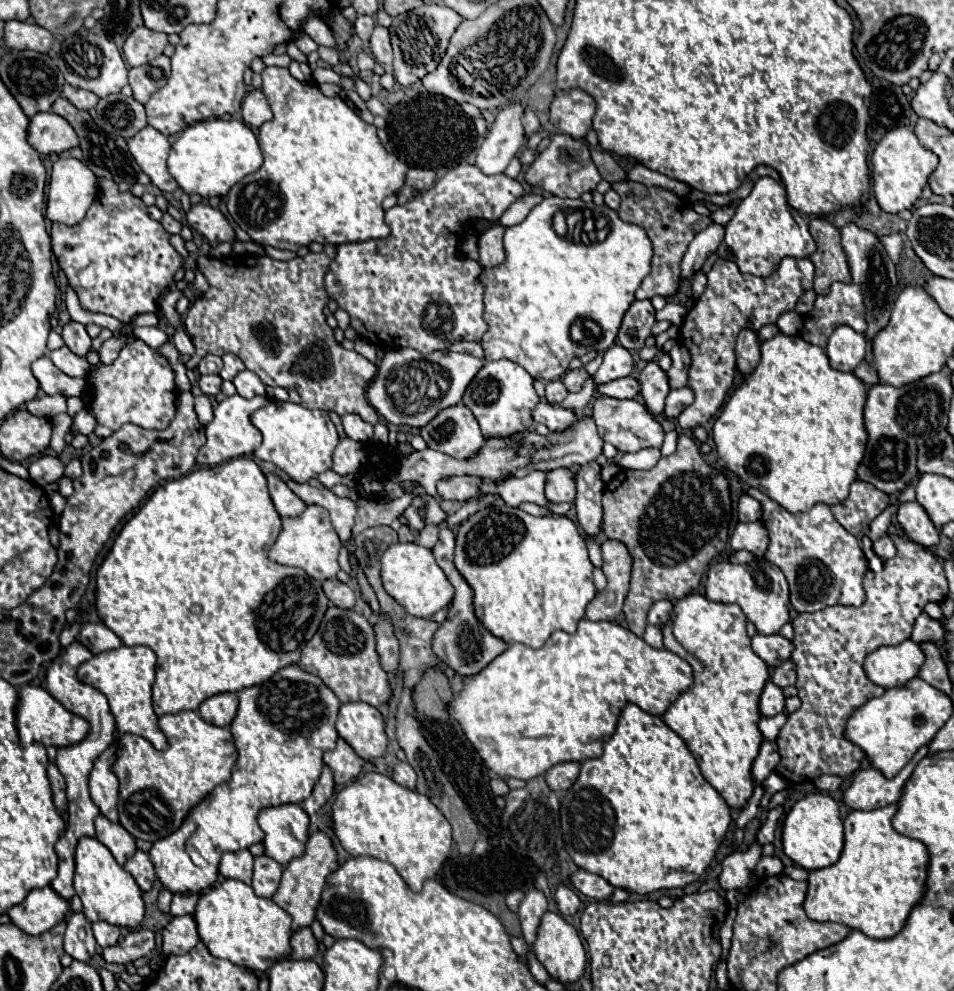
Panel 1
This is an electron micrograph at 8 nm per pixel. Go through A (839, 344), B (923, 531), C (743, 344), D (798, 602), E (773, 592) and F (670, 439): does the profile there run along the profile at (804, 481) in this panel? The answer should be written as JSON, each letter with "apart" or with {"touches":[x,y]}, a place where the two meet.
{"A":{"touches":[832,366]},"B":"apart","C":{"touches":[757,363]},"D":{"touches":[783,506]},"E":"apart","F":"apart"}

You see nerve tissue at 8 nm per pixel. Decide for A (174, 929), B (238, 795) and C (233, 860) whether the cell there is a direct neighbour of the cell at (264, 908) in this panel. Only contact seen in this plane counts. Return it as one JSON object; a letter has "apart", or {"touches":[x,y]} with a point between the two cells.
{"A":{"touches":[197,927]},"B":{"touches":[208,888]},"C":{"touches":[238,880]}}

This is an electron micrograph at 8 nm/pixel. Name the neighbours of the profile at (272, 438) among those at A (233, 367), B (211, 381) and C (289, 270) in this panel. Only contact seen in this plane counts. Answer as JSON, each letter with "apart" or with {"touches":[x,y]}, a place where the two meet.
{"A":"apart","B":"apart","C":{"touches":[312,408]}}

